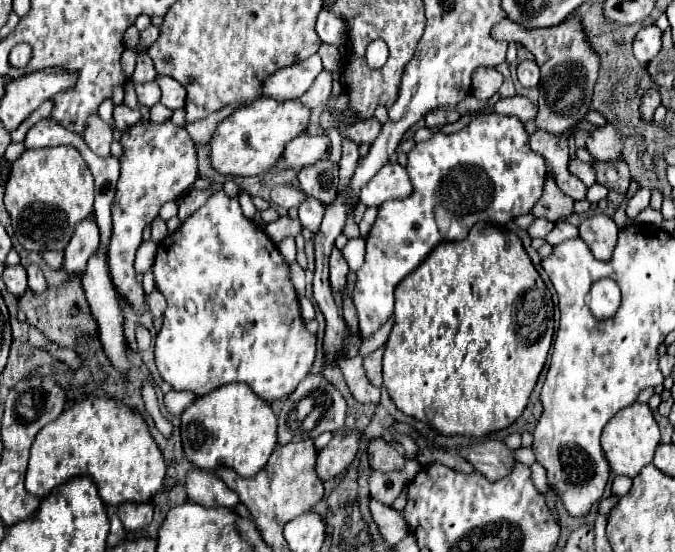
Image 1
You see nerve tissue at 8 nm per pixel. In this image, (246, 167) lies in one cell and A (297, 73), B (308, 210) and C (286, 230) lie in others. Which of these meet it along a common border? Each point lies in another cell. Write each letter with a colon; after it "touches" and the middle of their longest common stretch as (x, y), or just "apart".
A: touches (279, 100)
B: apart
C: apart

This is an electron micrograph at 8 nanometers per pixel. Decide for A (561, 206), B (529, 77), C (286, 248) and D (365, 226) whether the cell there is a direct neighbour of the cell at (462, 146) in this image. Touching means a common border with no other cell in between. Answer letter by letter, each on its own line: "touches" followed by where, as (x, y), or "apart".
A: touches (541, 193)
B: apart
C: apart
D: touches (374, 222)

